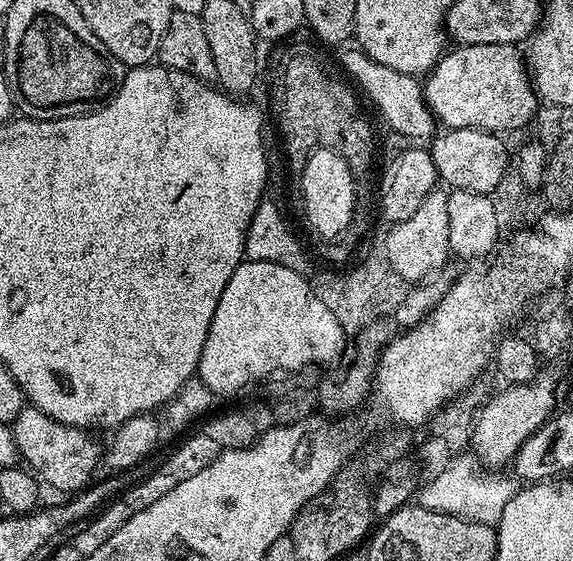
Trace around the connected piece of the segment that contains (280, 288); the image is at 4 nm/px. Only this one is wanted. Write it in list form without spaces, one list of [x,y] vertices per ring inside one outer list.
[[[244,259],[237,270],[233,270],[233,278],[229,278],[229,286],[225,286],[221,302],[217,302],[209,334],[201,350],[197,376],[216,397],[231,396],[257,383],[259,379],[258,384],[264,378],[282,372],[288,374],[310,369],[310,364],[337,363],[343,356],[343,333],[345,327],[341,320],[315,295],[306,275],[274,262]]]

